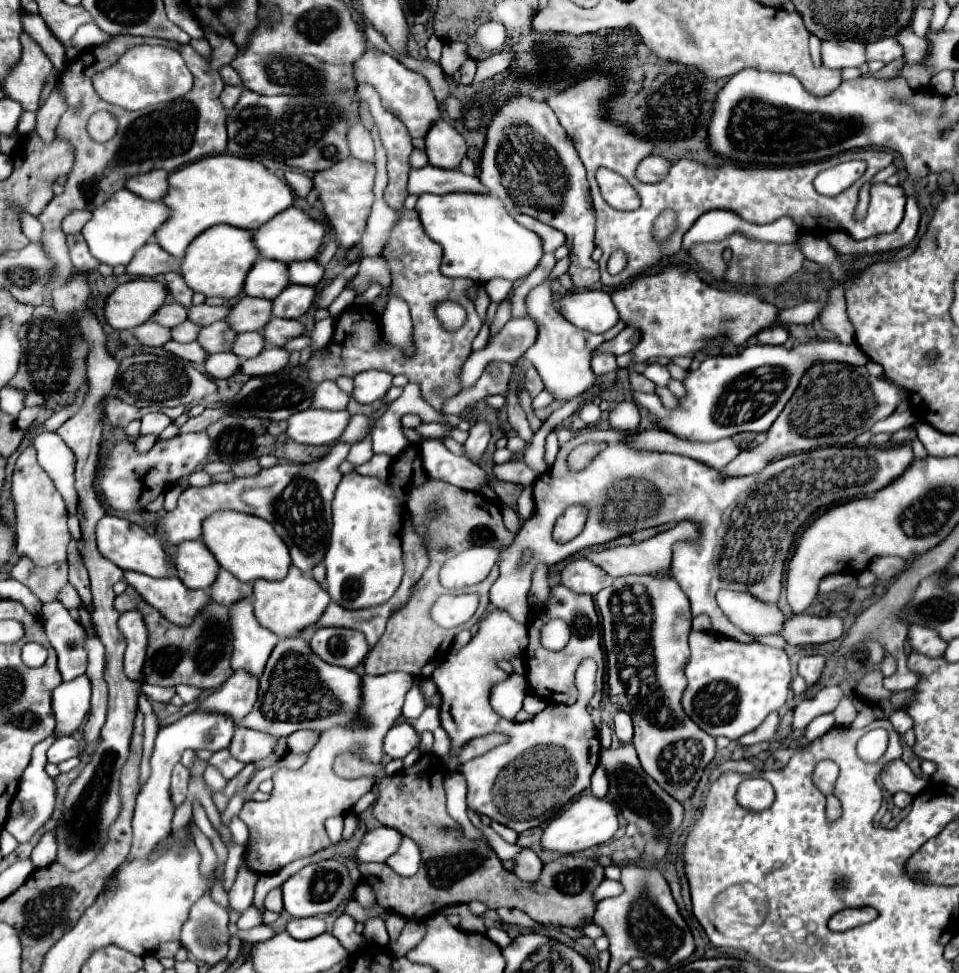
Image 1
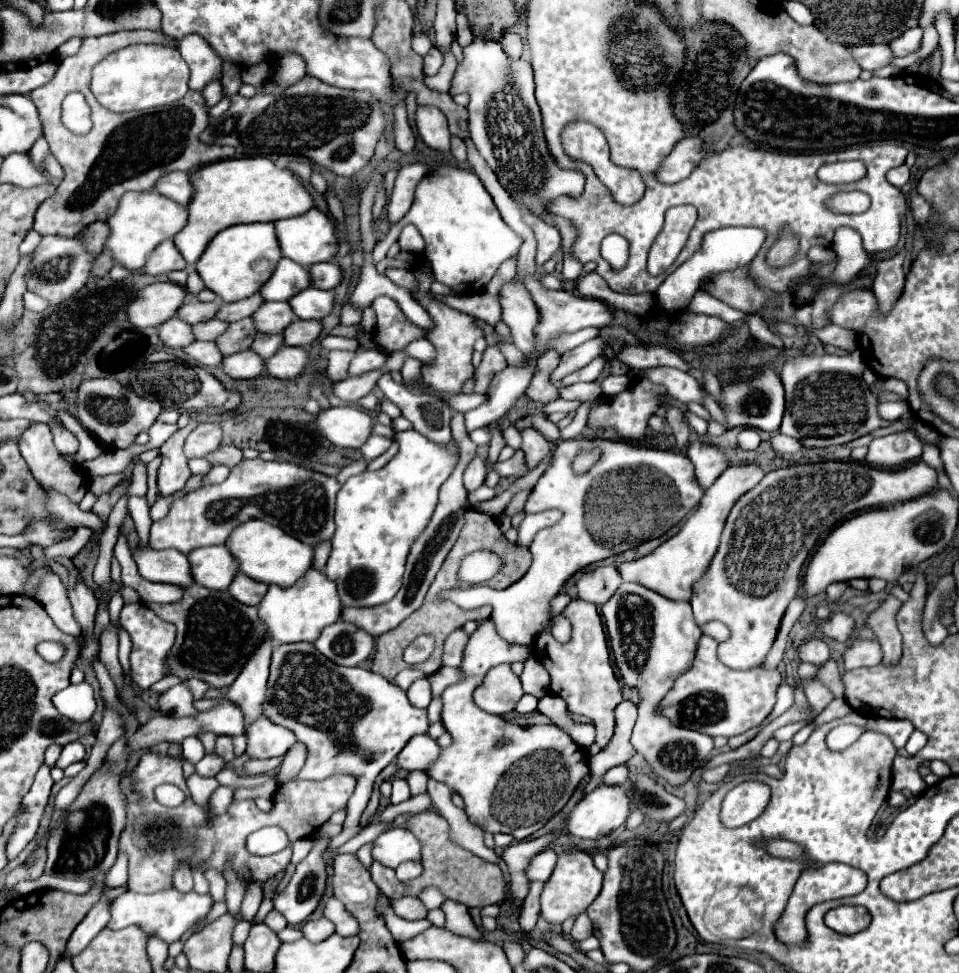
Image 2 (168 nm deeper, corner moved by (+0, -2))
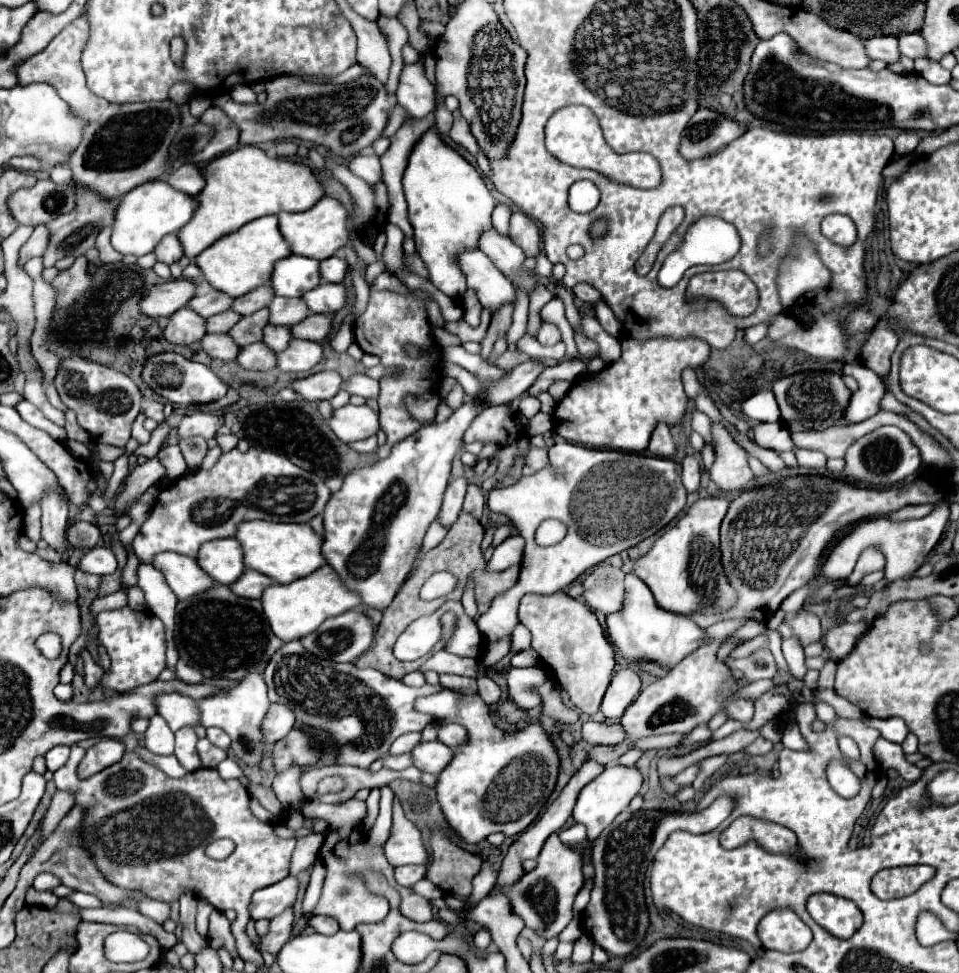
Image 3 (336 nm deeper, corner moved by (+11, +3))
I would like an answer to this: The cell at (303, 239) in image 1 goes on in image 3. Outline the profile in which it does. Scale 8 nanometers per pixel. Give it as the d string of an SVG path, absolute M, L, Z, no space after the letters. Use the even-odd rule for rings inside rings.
M321 198L313 208L305 212L279 212L279 230L283 238L287 240L289 248L293 254L315 258L315 260L325 260L331 258L349 238L347 230L347 210L337 202L335 198Z

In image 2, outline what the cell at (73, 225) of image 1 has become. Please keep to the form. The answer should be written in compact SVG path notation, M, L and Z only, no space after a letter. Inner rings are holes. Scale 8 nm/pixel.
M96 221L96 223L88 225L82 233L84 233L84 241L88 245L88 251L92 251L94 255L100 255L104 249L104 243L108 239L108 223Z

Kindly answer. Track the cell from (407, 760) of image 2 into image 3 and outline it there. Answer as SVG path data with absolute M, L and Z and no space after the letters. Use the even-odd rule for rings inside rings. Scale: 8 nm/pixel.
M439 740L419 742L411 750L411 758L413 758L413 766L417 766L421 772L429 772L429 774L437 776L449 764L451 748Z

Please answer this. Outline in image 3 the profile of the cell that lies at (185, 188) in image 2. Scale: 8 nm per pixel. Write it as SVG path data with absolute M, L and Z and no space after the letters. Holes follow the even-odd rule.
M183 164L179 170L171 172L165 178L165 182L171 188L175 188L175 190L187 194L187 196L197 196L203 190L203 186L205 186L205 180L201 178L199 168L193 166L193 164Z

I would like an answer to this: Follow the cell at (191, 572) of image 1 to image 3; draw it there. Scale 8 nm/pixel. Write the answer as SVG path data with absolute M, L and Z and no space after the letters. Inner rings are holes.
M235 538L211 540L199 548L197 564L205 574L209 574L217 584L233 584L245 570L243 552Z

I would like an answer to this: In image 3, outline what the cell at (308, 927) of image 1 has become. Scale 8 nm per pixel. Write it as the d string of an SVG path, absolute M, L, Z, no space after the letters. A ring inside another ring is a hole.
M313 916L313 918L309 918L309 926L317 934L333 934L333 932L339 930L337 920L335 918L327 918L327 916Z

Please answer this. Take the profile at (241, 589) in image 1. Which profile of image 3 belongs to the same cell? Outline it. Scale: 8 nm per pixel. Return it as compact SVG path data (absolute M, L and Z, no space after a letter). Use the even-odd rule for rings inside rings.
M245 570L241 574L241 578L237 578L237 582L233 582L229 588L233 590L233 594L237 594L241 598L261 598L261 592L271 582L273 582L271 578L255 572L255 570Z

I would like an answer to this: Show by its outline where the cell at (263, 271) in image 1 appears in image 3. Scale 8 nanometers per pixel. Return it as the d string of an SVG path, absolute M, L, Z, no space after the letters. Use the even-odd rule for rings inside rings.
M293 254L275 262L271 274L271 286L275 290L275 296L301 296L307 290L313 290L317 284L321 284L317 260Z

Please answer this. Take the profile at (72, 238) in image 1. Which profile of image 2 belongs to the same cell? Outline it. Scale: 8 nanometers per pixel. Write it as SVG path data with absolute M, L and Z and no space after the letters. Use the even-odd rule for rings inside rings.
M103 250L102 253L96 258L94 266L92 266L91 273L94 277L104 277L114 263L112 260L111 253L108 250Z

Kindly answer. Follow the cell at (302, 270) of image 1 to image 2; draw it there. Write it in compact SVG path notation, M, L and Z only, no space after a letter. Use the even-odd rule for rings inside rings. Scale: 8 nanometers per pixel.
M316 263L310 267L312 285L318 289L336 289L342 281L342 269L336 263Z

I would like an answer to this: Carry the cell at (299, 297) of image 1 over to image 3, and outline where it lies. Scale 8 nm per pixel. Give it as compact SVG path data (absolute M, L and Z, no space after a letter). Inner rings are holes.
M321 282L317 288L305 292L301 296L307 308L315 314L333 314L345 306L345 288L343 284L325 284Z

